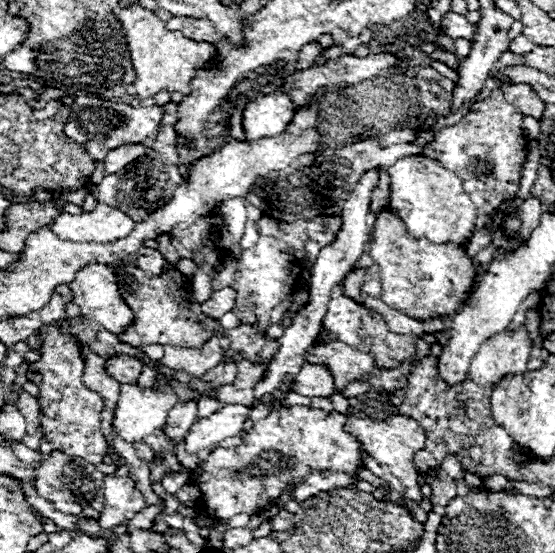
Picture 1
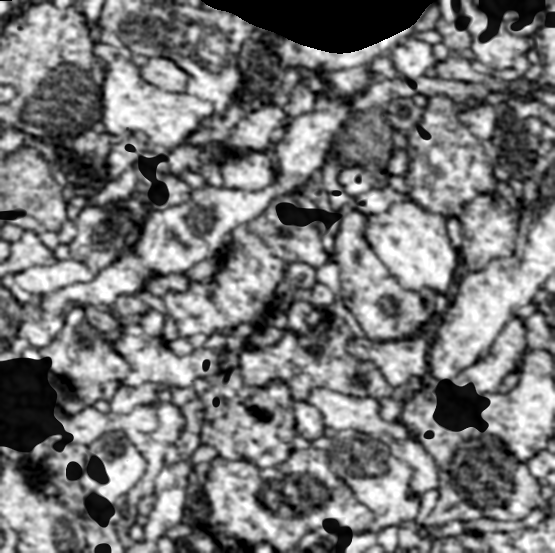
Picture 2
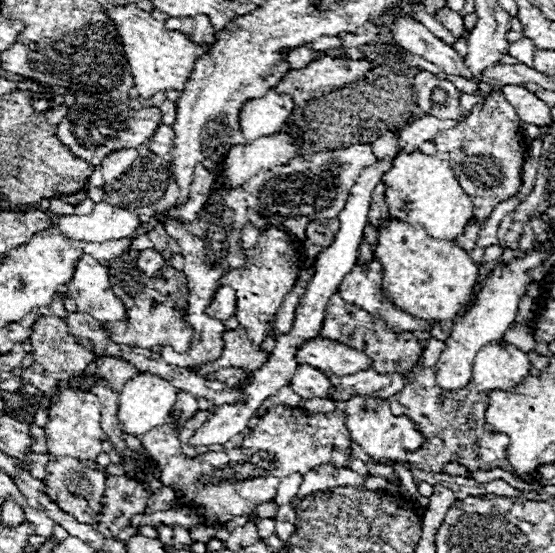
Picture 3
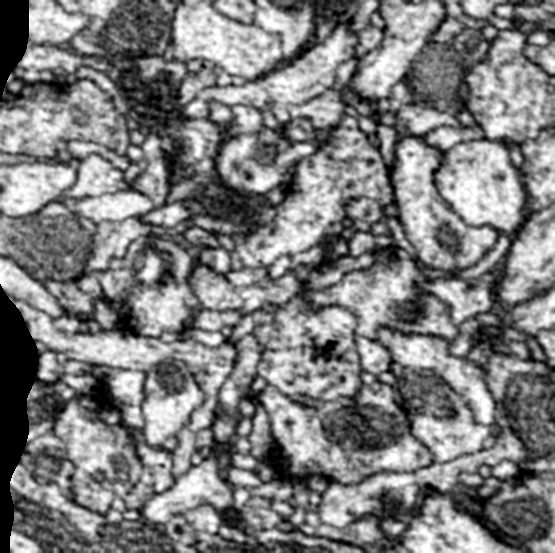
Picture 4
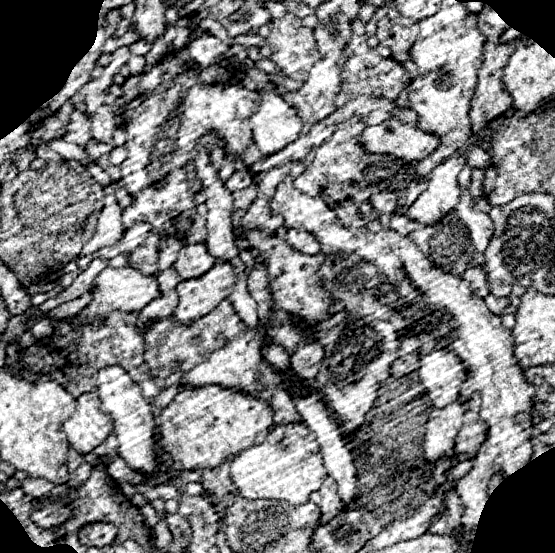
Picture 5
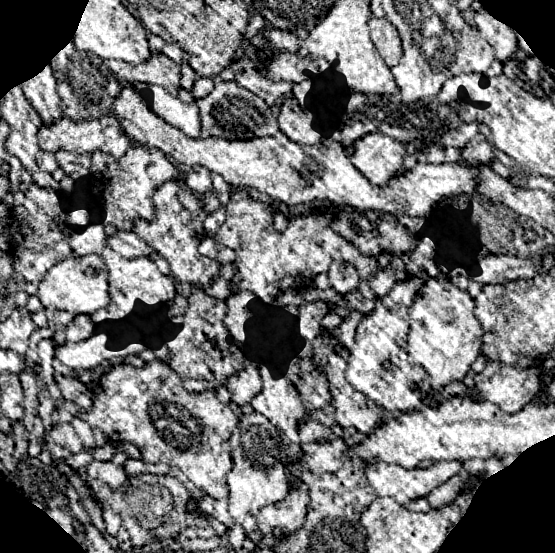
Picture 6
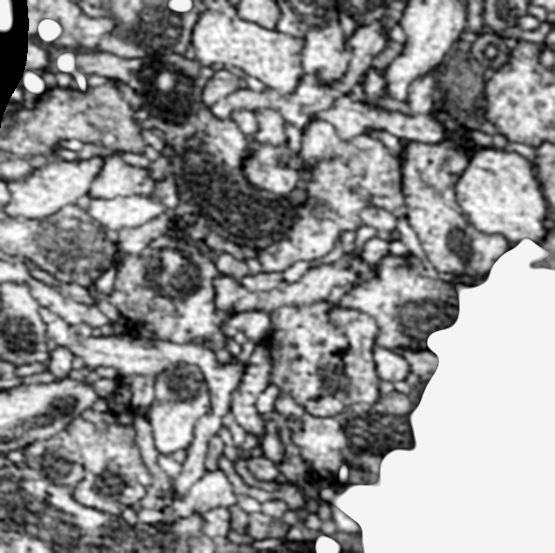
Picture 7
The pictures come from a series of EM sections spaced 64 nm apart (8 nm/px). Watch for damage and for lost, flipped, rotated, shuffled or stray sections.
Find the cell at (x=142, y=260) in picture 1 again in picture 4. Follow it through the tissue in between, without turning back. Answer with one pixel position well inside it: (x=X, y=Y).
(x=202, y=238)

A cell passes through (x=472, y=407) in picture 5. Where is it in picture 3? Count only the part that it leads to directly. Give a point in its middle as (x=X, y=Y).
(x=324, y=74)

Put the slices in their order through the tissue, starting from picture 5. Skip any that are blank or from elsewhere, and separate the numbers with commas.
5, 3, 1, 6, 2, 4, 7

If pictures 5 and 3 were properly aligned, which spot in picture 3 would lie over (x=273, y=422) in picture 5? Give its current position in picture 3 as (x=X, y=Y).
(x=391, y=226)

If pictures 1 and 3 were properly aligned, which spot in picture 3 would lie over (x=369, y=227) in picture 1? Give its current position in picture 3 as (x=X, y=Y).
(x=369, y=227)

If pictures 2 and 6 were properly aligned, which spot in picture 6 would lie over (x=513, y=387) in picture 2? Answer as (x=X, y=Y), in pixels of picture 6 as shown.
(x=418, y=508)

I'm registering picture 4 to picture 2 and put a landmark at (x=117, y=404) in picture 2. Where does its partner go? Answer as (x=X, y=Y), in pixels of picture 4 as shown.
(x=178, y=335)

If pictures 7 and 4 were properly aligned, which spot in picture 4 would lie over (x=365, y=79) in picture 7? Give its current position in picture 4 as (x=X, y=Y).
(x=346, y=70)

